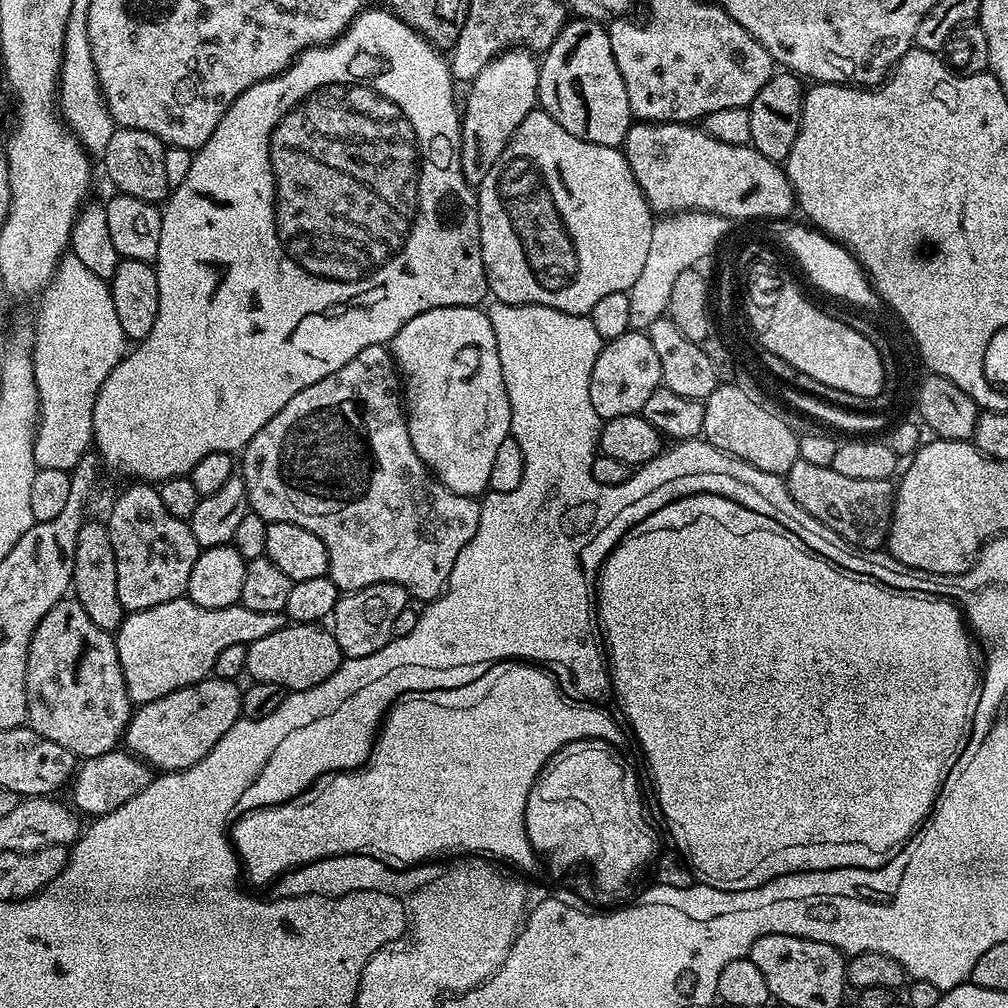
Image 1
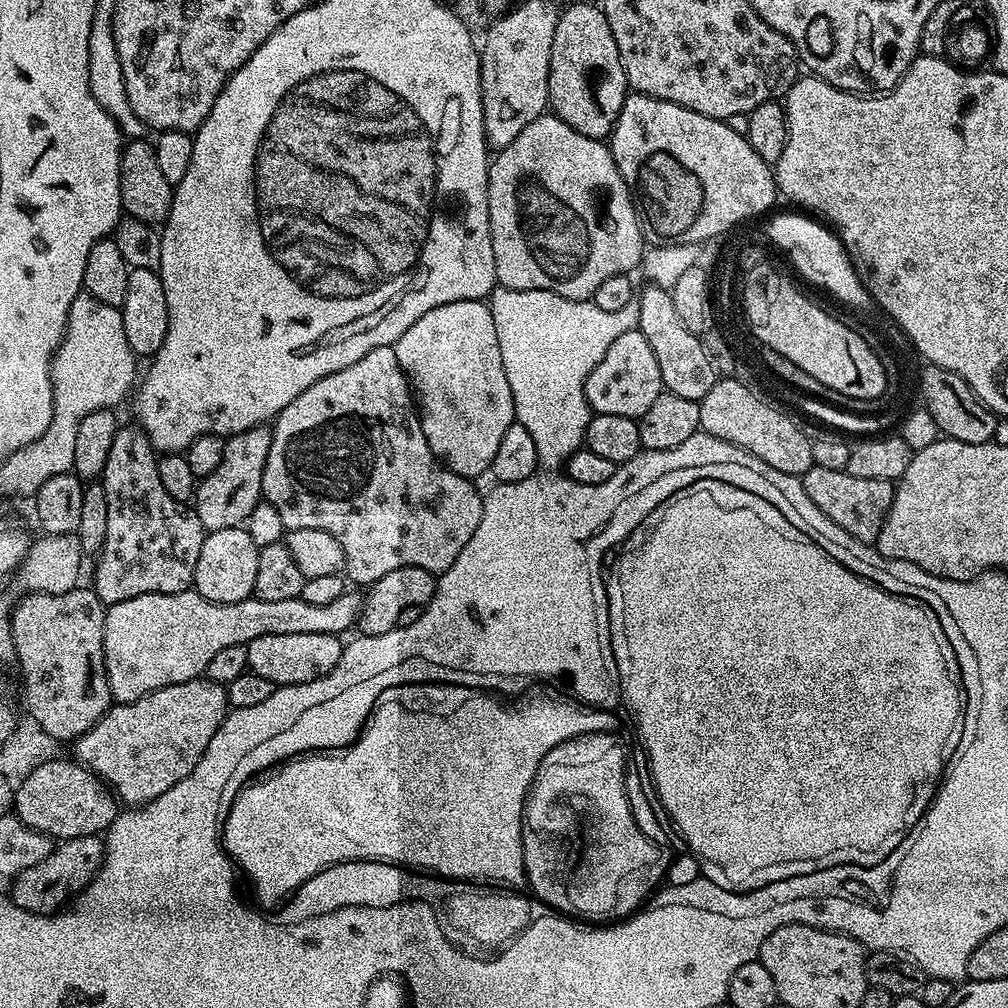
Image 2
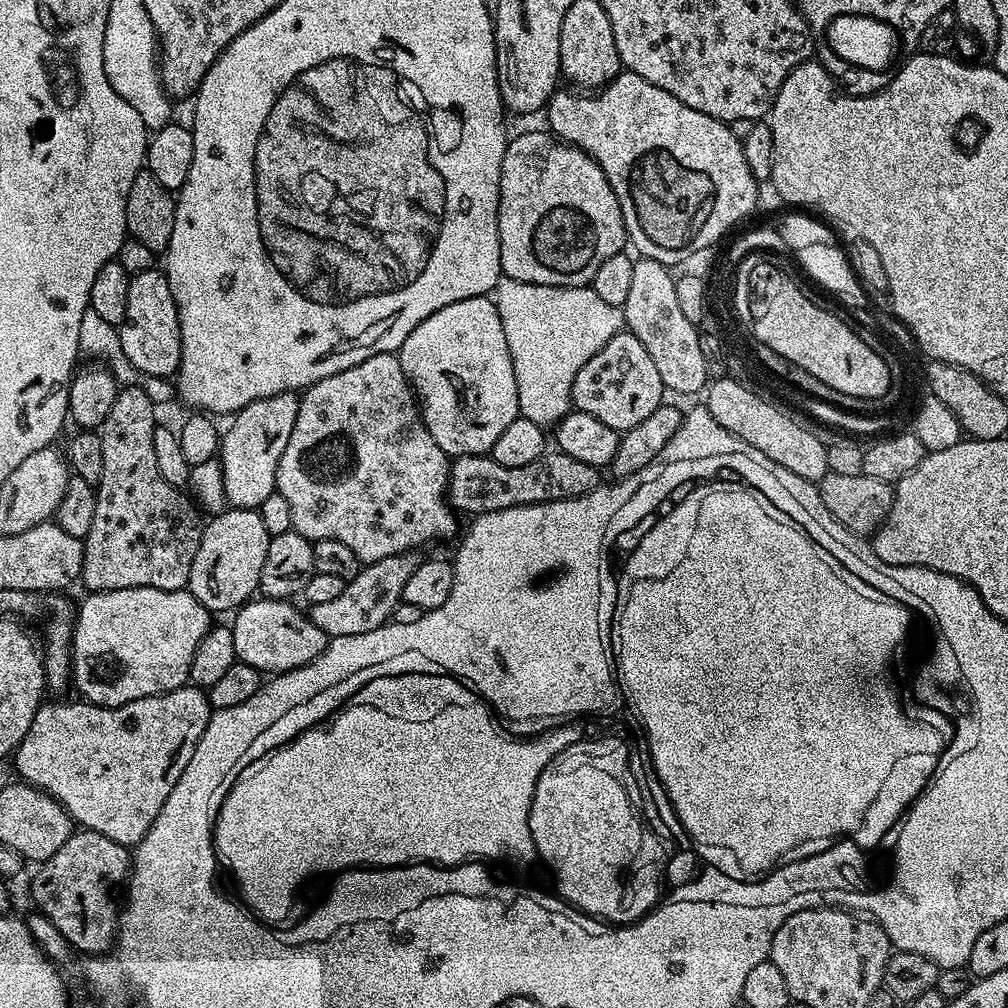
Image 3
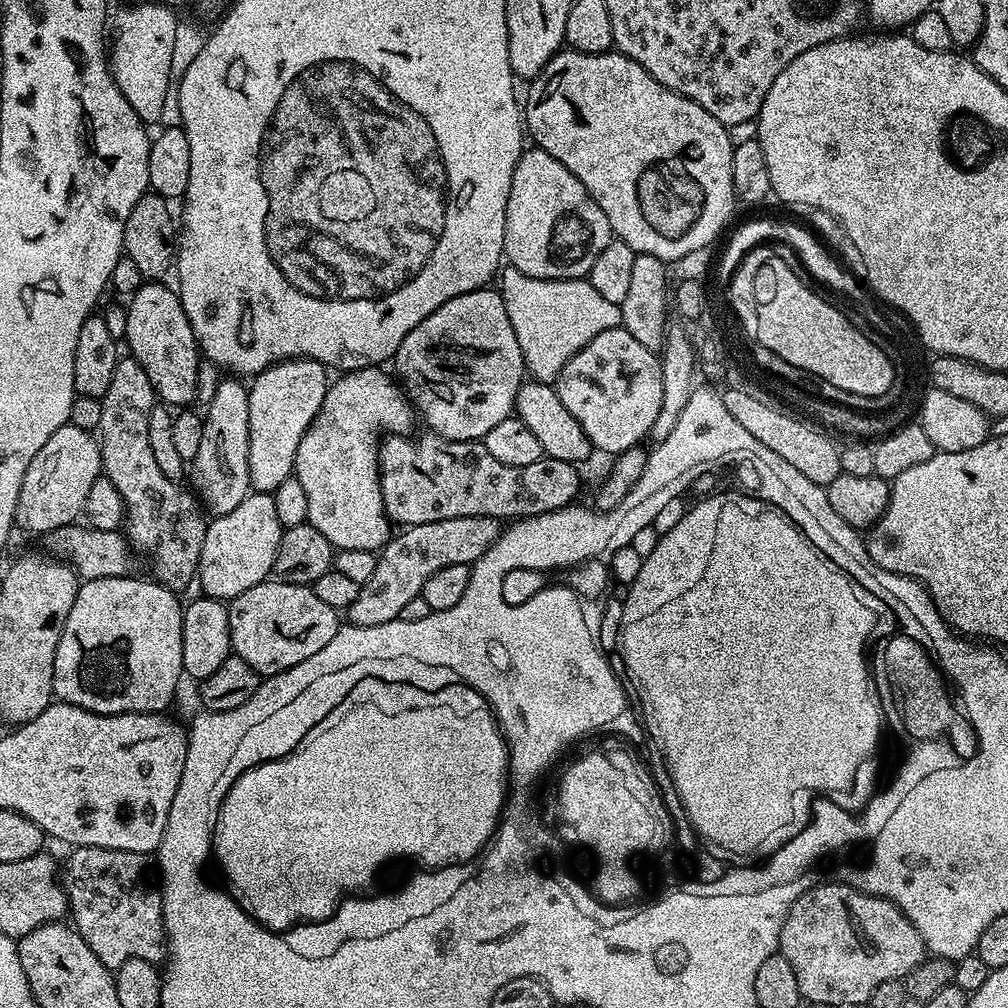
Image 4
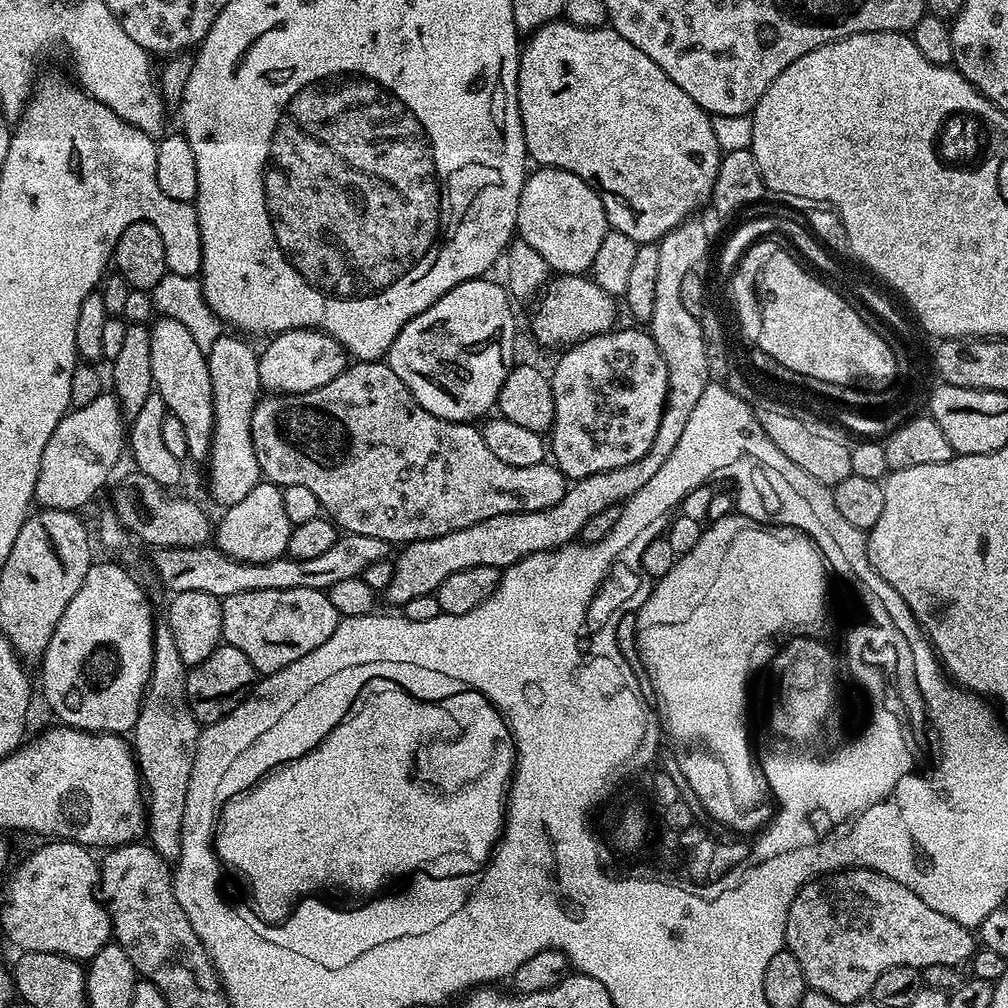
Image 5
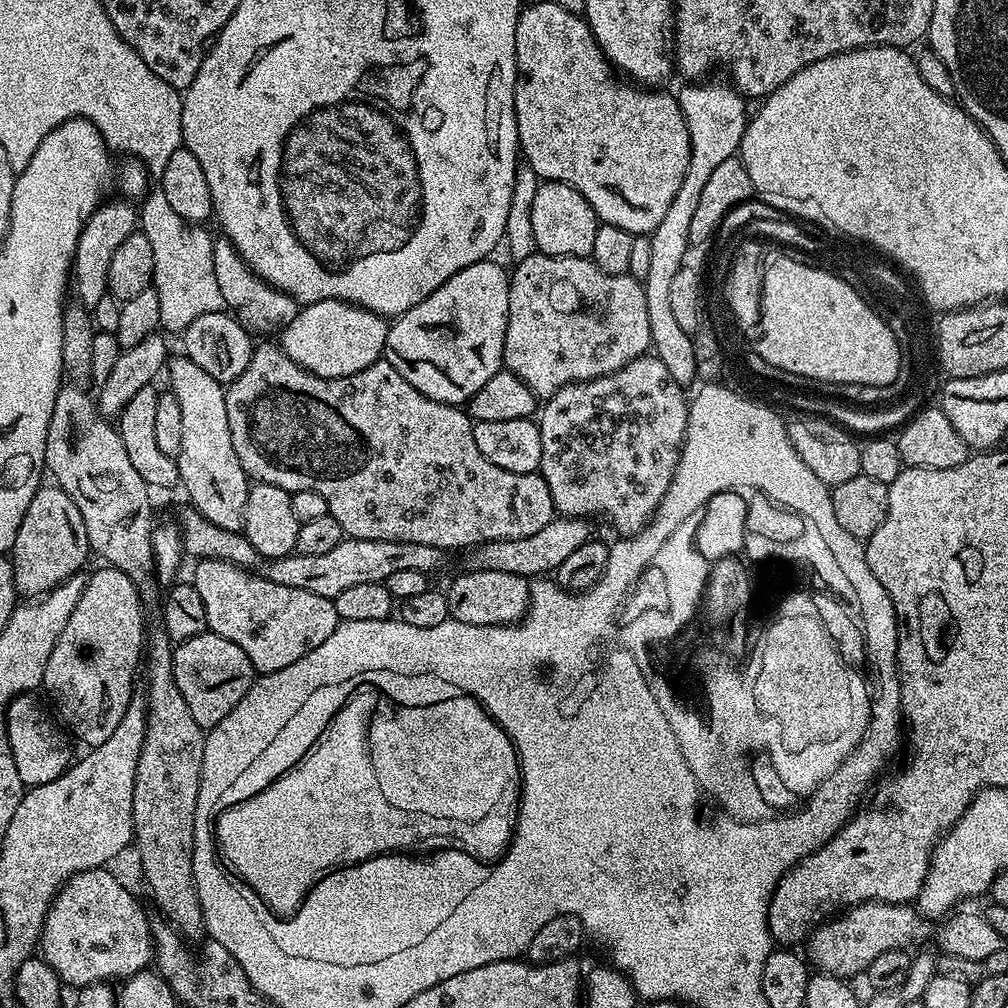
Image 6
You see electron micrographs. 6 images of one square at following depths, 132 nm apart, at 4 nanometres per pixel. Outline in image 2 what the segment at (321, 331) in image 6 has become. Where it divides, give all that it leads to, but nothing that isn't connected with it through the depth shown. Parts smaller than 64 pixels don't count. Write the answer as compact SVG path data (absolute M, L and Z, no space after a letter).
M257 426L227 437L222 450L222 462L208 476L197 483L194 511L202 522L205 533L230 530L247 525L250 510L258 506L263 497L262 474L266 466L266 454L270 454L272 430Z

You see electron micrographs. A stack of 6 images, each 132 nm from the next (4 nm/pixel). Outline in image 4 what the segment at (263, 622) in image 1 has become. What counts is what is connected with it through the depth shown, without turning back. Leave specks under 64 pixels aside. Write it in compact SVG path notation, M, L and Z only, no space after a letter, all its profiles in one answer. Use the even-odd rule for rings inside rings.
M463 516L446 518L442 522L414 524L397 531L383 548L379 549L374 574L360 585L358 598L346 610L348 624L354 626L382 626L400 619L406 602L423 593L426 582L442 566L473 565L500 536L501 521L492 516ZM135 575L115 576L114 578L98 578L86 580L81 583L78 594L74 598L74 606L70 606L70 618L66 618L66 626L62 630L62 638L58 642L58 650L54 654L54 686L52 691L57 701L65 704L73 704L79 708L85 708L91 712L97 712L100 716L117 716L123 712L159 712L176 696L176 687L184 676L182 666L182 618L184 610L182 600L179 600L173 589L164 587L155 579L135 580Z

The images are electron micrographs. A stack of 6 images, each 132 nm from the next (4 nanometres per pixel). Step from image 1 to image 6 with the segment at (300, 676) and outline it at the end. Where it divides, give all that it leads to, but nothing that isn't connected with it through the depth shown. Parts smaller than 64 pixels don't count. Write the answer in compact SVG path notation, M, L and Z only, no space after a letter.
M201 560L195 566L196 573L190 576L190 583L198 590L202 606L206 606L207 631L226 638L226 642L234 642L234 646L241 648L242 654L250 658L257 673L263 674L283 670L285 666L294 666L298 658L322 646L322 642L326 642L326 638L330 638L330 634L334 634L334 630L342 622L332 601L322 598L322 594L310 594L310 590L294 590L294 586L278 586L278 582L265 580L263 575L251 576L251 571L230 560Z

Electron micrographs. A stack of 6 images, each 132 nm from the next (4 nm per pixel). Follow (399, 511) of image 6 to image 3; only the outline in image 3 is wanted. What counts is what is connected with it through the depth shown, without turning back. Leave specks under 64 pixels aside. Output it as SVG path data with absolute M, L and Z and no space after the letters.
M546 450L534 462L527 466L501 466L494 462L491 455L483 456L458 456L451 461L448 469L448 490L446 499L457 513L493 512L494 510L506 510L523 504L541 504L542 502L554 502L555 500L573 500L590 490L600 487L602 483L601 469L594 466L586 466L586 462L578 462L578 458L570 458L570 454L559 450Z

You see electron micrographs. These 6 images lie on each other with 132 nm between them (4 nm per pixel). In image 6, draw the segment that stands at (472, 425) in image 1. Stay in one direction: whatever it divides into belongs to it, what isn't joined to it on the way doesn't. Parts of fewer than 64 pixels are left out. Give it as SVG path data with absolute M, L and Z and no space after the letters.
M492 258L479 260L474 262L474 266L466 266L466 270L458 270L458 274L454 274L449 280L442 282L442 286L438 286L438 290L434 290L434 294L430 294L430 298L418 302L418 306L414 306L391 321L388 329L388 346L384 349L383 359L388 360L390 366L394 366L394 370L398 370L398 374L402 374L402 378L406 378L406 382L410 382L410 386L414 386L414 390L418 390L426 398L437 400L443 404L467 405L468 401L474 398L474 394L478 394L478 390L482 390L482 386L486 386L486 382L490 382L490 378L494 378L494 374L502 371L506 318L510 306L510 290L508 289L510 276L506 268L504 272L503 266L495 264L494 261L495 259Z

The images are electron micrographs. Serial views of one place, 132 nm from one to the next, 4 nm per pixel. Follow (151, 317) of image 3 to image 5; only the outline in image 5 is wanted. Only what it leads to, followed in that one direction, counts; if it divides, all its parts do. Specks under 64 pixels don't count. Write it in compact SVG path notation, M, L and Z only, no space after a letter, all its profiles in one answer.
M169 316L157 319L157 324L151 325L150 334L150 374L152 375L152 387L160 395L162 402L166 402L169 413L182 422L186 429L186 446L188 447L188 460L209 459L212 444L212 427L215 424L214 400L211 398L210 370L207 369L208 357L194 342L193 336L182 326L182 322L174 322Z

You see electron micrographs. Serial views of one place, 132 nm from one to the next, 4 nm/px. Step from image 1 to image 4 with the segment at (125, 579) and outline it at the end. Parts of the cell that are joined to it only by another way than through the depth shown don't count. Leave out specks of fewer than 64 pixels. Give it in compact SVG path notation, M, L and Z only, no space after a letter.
M131 354L119 357L114 366L114 378L110 378L110 390L99 397L102 406L102 422L98 425L98 443L100 445L100 463L103 475L114 482L118 494L124 503L124 523L122 531L128 537L133 553L142 555L148 559L152 567L151 575L164 587L173 590L181 590L188 583L197 579L202 558L202 542L206 542L206 530L208 520L206 512L201 507L200 501L187 487L181 486L177 481L166 478L158 467L158 461L154 453L150 451L150 414L157 407L158 397L150 386L150 378L146 378L146 370L138 366L136 359Z

